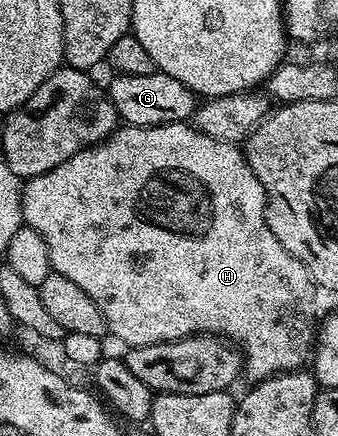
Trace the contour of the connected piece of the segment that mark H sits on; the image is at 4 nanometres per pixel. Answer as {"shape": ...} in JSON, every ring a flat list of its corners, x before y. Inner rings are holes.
{"shape":[[175,121,165,125,121,124,105,141,99,141,97,145,70,155,66,163,58,163,58,167,42,175,27,178,20,194,24,225,42,235,46,251,50,255,52,272,66,275,66,279,72,280,77,287,82,287,82,291,86,291,86,295,90,295,90,299,98,303,98,311,102,311,108,324,108,333,116,336,121,341,121,346,149,345,177,341,183,337,215,335,231,341,239,348,243,372,249,373,253,382,273,377,276,373,290,373,309,360,318,328,318,286,305,265,297,257,290,255,290,251,286,251,286,247,278,243,274,231,270,231,264,188,262,183,258,183,258,175,250,171,248,160,244,158,244,150,239,144,211,138,188,121]]}

